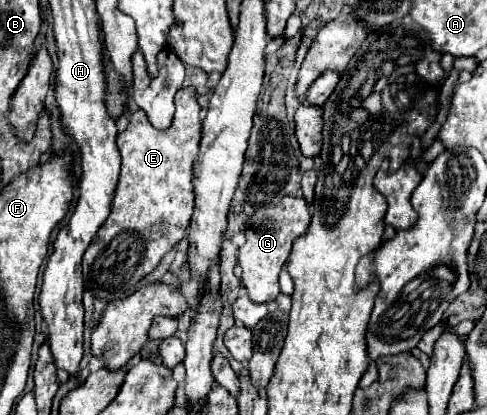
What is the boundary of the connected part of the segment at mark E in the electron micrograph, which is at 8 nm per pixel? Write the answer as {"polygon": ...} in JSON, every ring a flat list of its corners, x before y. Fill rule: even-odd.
{"polygon":[[181,89,181,91,175,95,175,107,177,107,175,119,173,119,173,125,171,125,169,129,165,129,165,131,155,129,155,127,147,121,147,115,143,115,141,109,139,109,139,111,135,111,135,113,131,115,131,121,129,121,127,129,117,137,117,149,119,149,119,153,121,153,121,175,119,175,119,183,117,183,115,197,113,197,113,203,111,203,111,215,109,215,107,221,101,225,99,233,95,235,95,239,91,241,91,245,87,247,85,257,83,257,83,287,85,287,85,291,91,291,95,299,107,299,107,301,109,301,109,299,119,299,123,293,127,293,131,287,135,287,147,273,151,273,151,271,159,265,161,257,163,257,177,241,181,241,181,239,185,237,185,229,187,229,187,225,189,225,189,221,191,221,193,199,195,199,195,197,193,197,193,165,195,165,195,157,197,157,197,153,199,153,199,141,201,141,201,121,199,121,199,111,201,111,201,107,199,107,199,103,197,103,197,99,195,99,195,91,193,91,193,89]]}

